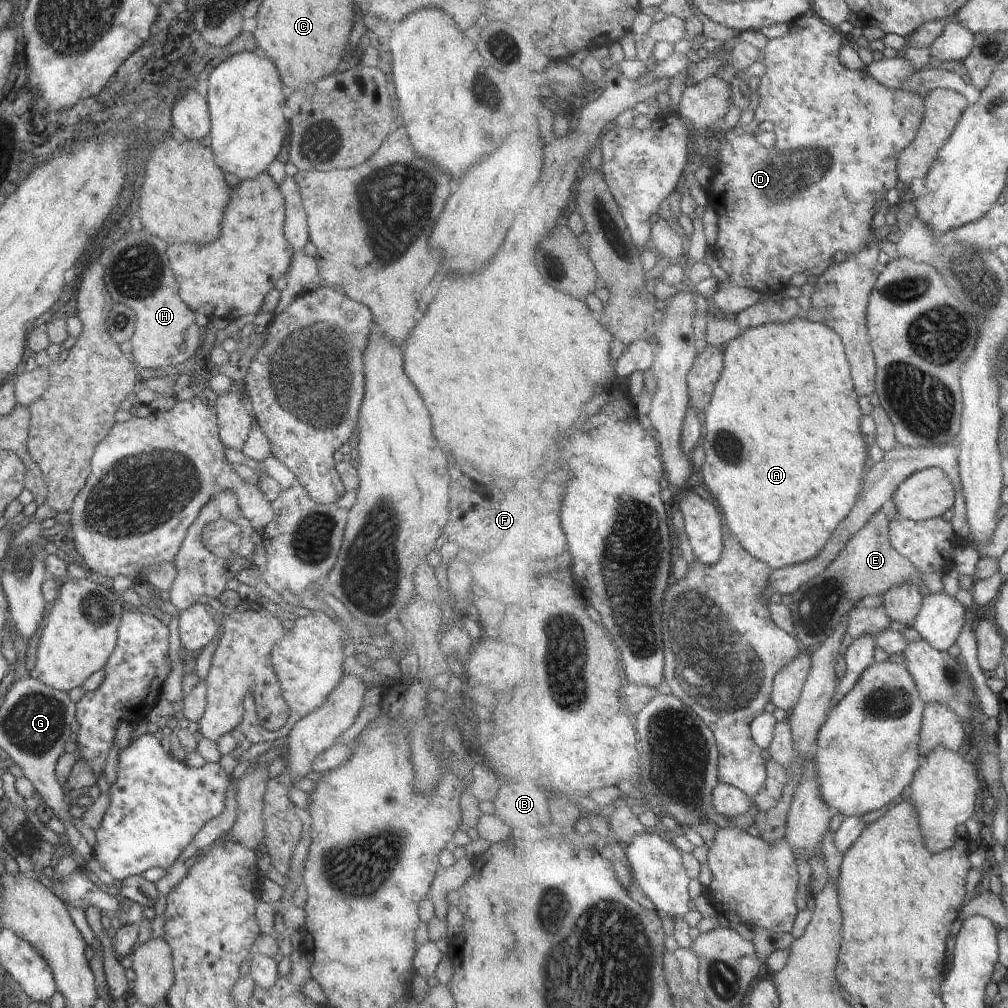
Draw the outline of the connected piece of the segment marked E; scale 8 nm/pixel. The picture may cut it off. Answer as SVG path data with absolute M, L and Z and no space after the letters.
M881 511L876 514L823 574L816 576L792 594L789 608L796 622L795 635L801 638L800 642L807 650L815 651L824 645L824 642L833 636L843 618L850 614L865 596L885 595L892 588L905 583L922 585L924 598L932 594L916 566L892 546L890 522L888 513Z

